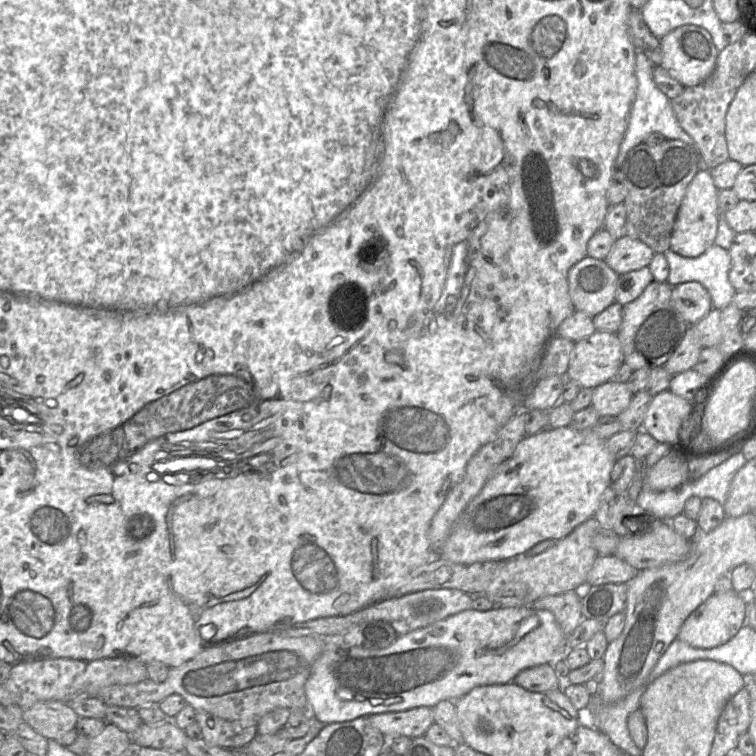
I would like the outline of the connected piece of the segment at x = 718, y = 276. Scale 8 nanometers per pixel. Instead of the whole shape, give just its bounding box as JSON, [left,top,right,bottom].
[664,244,736,310]

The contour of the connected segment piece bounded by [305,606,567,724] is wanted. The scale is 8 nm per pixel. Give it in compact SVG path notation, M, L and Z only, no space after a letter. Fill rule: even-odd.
M495 606L493 609L488 611L477 611L473 609L464 610L437 621L427 627L397 636L393 644L384 649L373 650L360 647L349 647L344 643L343 634L322 638L324 641L324 647L322 653L315 661L310 676L305 684L305 694L308 700L309 714L324 724L350 721L358 717L367 717L373 714L401 712L422 706L433 708L442 700L455 701L478 686L507 684L509 682L513 682L514 678L522 670L545 663L553 663L557 658L564 657L567 651L567 649L565 649L566 636L561 631L552 612L548 610L537 610L531 606Z

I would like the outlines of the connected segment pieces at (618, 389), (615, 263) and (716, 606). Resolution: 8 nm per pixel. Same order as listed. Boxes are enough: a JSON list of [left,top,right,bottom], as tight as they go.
[[591,380,633,416],[604,235,654,275],[677,590,747,649]]

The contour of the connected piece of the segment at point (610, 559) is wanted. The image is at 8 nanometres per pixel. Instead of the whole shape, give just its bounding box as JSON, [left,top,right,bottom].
[586,555,639,586]

